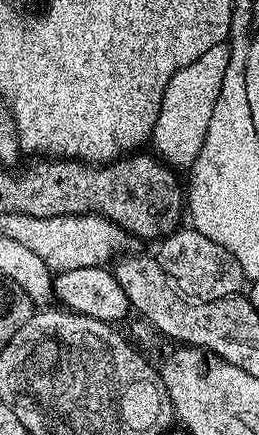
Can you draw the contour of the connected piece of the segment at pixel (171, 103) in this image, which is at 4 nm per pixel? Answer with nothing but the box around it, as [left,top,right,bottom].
[152,67,216,169]

